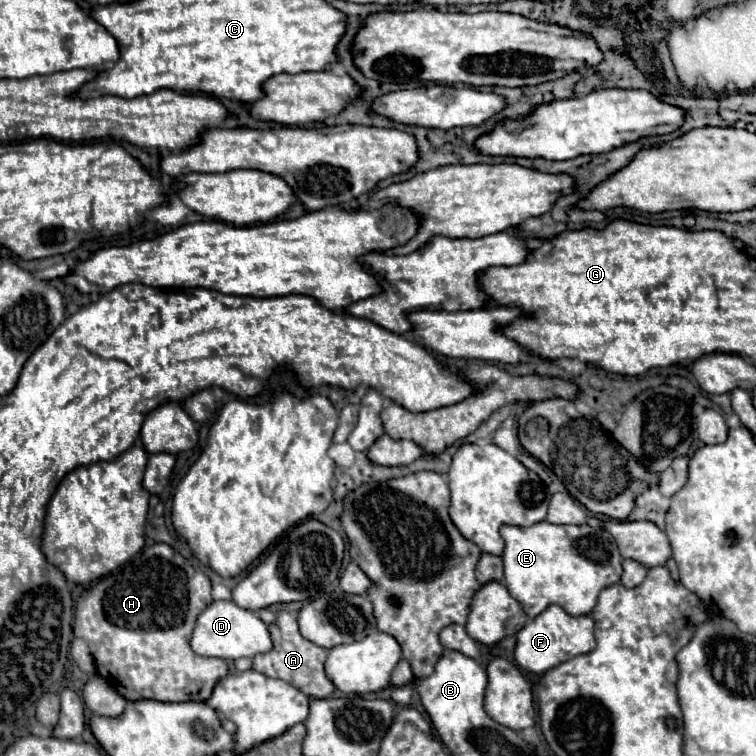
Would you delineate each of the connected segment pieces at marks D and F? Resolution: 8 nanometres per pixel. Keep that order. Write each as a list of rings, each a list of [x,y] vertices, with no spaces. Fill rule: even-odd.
[[[214,601],[200,613],[190,645],[202,657],[220,657],[234,661],[240,657],[252,659],[258,653],[272,651],[272,637],[256,613],[238,607],[234,601]]]
[[[550,605],[546,611],[530,619],[520,631],[518,631],[518,641],[516,641],[514,651],[514,662],[521,670],[530,673],[543,674],[576,657],[582,653],[590,653],[596,647],[594,639],[594,621],[590,615],[582,617],[572,617],[568,615],[560,605]]]

